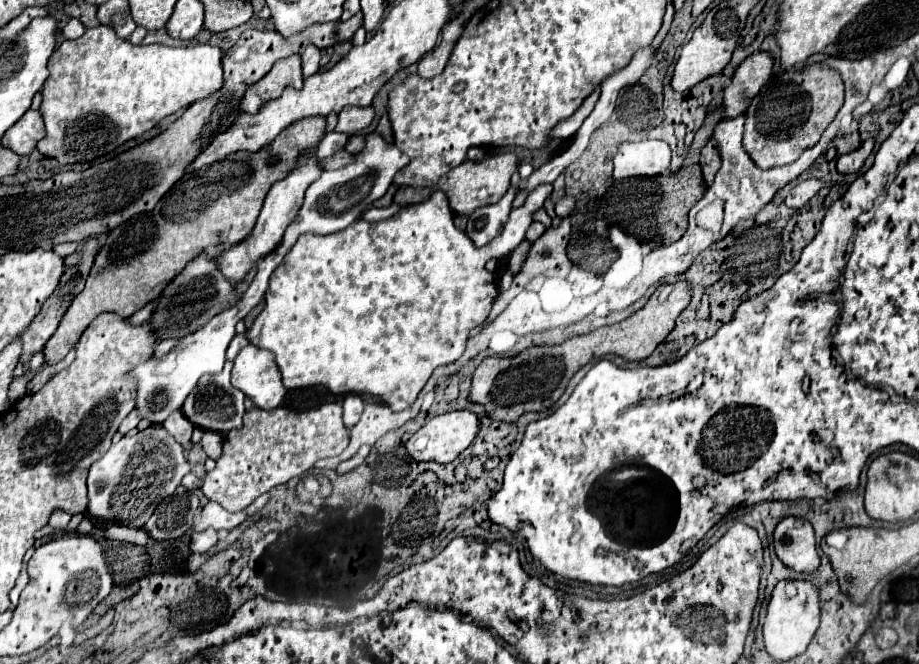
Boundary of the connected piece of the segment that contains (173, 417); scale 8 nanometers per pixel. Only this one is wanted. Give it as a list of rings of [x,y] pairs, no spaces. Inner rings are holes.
[[[180,410],[172,412],[172,414],[164,420],[162,426],[164,426],[164,428],[176,438],[176,442],[182,444],[182,446],[186,446],[186,444],[192,440],[192,430],[194,430],[194,426],[192,426],[192,422],[188,422],[188,418],[186,418]]]

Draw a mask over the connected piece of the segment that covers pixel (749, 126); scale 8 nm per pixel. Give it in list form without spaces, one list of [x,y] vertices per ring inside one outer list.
[[[806,66],[802,72],[782,72],[762,86],[758,96],[746,110],[744,150],[762,170],[790,164],[808,148],[812,148],[826,126],[834,120],[844,102],[844,86],[840,76],[822,66]]]

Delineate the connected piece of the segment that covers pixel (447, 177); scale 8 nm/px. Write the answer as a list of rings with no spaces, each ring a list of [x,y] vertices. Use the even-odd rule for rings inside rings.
[[[512,152],[506,154],[494,154],[494,156],[486,156],[482,162],[462,162],[460,166],[452,168],[448,174],[444,174],[436,186],[436,190],[444,192],[448,196],[450,208],[454,210],[454,214],[458,216],[470,216],[476,208],[480,206],[490,206],[494,202],[498,202],[508,186],[510,186],[510,178],[512,174],[518,170],[518,158]]]

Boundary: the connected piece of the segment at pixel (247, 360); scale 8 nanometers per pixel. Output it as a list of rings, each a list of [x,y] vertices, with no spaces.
[[[252,344],[242,348],[234,358],[232,382],[234,388],[242,390],[244,396],[262,410],[276,408],[286,394],[272,352],[268,354],[266,350],[254,348]]]

